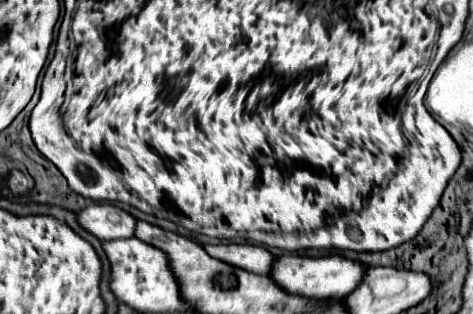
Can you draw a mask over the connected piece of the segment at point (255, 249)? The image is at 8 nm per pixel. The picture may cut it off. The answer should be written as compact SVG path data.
M218 244L218 246L204 246L204 250L218 258L220 262L226 262L230 266L254 272L254 274L268 274L270 264L274 262L274 256L254 244Z

